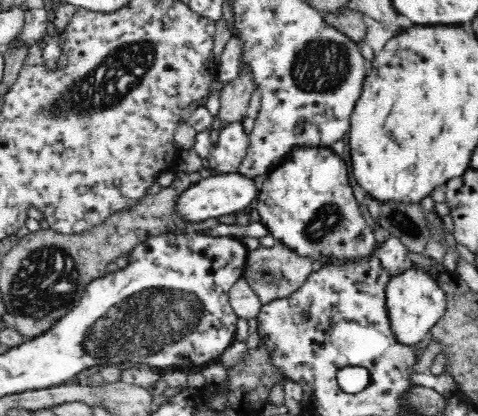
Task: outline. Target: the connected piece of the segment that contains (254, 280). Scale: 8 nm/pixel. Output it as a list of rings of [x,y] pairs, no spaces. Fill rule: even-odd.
[[[276,242],[272,248],[248,249],[243,277],[259,298],[259,301],[265,305],[270,304],[273,300],[286,298],[296,289],[299,289],[306,282],[310,273],[316,269],[314,264],[313,260],[302,258],[296,252]]]

